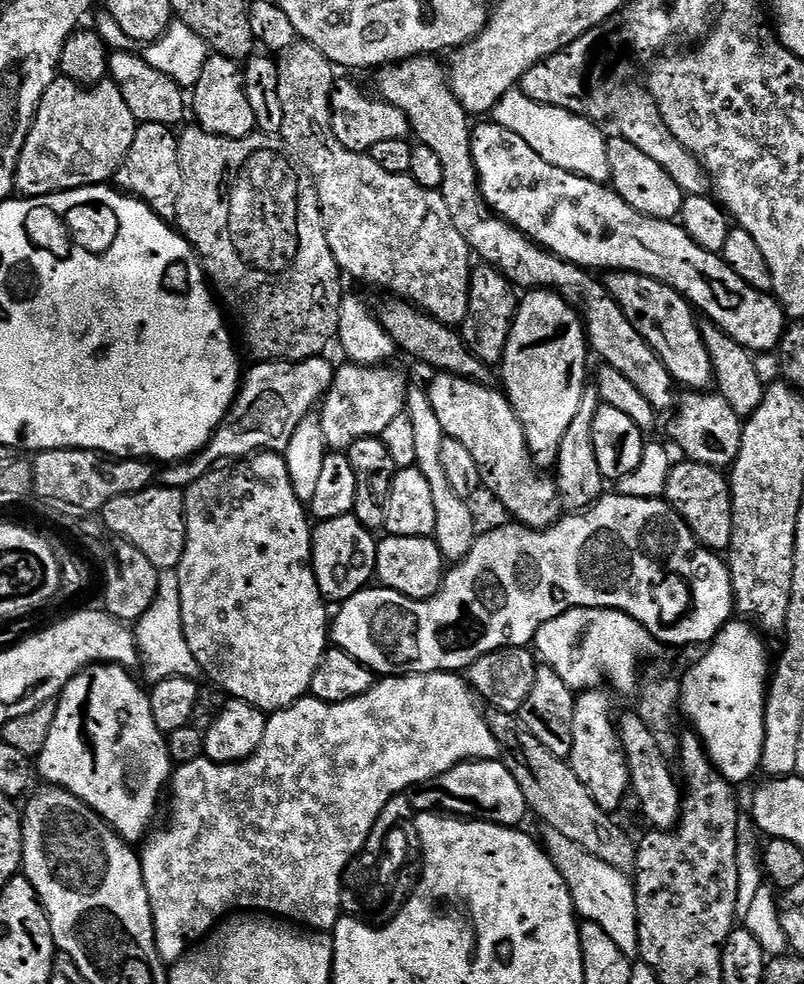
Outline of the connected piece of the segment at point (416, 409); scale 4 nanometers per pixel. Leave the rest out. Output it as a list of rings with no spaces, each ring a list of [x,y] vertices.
[[[409,391],[406,396],[406,414],[410,422],[414,422],[414,439],[418,458],[415,467],[426,474],[426,483],[430,485],[430,494],[434,497],[434,518],[436,519],[436,531],[434,539],[440,547],[440,552],[445,561],[455,562],[461,560],[474,546],[478,529],[476,529],[476,516],[472,513],[472,504],[463,500],[446,479],[446,469],[442,467],[442,442],[445,434],[438,423],[438,417],[434,415],[434,406],[430,406],[430,398],[427,391]]]

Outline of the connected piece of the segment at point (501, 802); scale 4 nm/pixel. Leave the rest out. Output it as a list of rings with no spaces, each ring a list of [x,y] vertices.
[[[500,758],[466,760],[462,764],[455,764],[450,770],[446,770],[446,774],[438,774],[409,788],[406,795],[416,814],[439,812],[461,818],[487,820],[489,824],[500,824],[503,828],[523,825],[523,820],[530,816],[526,797],[523,796],[518,781]]]

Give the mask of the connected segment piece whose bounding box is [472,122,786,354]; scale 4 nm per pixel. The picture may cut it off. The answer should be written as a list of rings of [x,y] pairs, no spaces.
[[[495,122],[487,123],[477,123],[472,130],[474,166],[478,170],[484,201],[507,224],[514,225],[547,252],[552,252],[558,258],[585,270],[608,268],[604,270],[611,270],[613,273],[641,272],[644,276],[670,286],[676,292],[681,292],[693,309],[701,313],[704,311],[703,315],[707,319],[714,321],[726,334],[730,334],[730,338],[734,338],[753,354],[771,353],[779,345],[786,327],[784,309],[775,296],[760,292],[742,278],[738,278],[738,274],[734,274],[723,255],[702,250],[702,246],[698,246],[676,220],[650,218],[634,210],[634,206],[623,200],[615,188],[587,180],[546,162],[546,158],[542,158],[542,154],[538,154],[526,141],[518,138],[514,130],[506,130],[506,126]]]

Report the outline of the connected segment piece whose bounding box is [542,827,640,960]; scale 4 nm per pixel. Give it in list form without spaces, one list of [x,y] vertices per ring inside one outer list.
[[[545,827],[543,831],[542,846],[562,874],[577,915],[583,921],[592,921],[602,927],[629,959],[637,959],[640,939],[637,936],[637,900],[633,879],[627,873],[615,870],[609,863],[586,854],[577,843],[570,841],[558,830]]]

